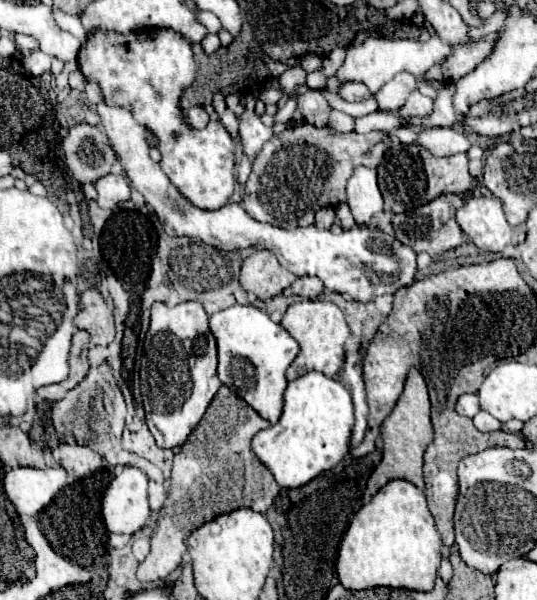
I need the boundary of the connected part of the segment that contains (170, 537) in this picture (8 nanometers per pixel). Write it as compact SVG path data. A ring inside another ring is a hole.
M226 385L218 389L202 421L192 429L186 443L180 447L182 453L174 455L172 485L156 519L150 553L138 567L138 579L142 583L160 581L180 565L182 553L186 551L184 539L194 529L198 529L206 521L212 521L216 515L242 507L242 457L244 453L254 453L251 448L252 437L268 425L270 423L266 419L262 419L244 399L232 393Z

